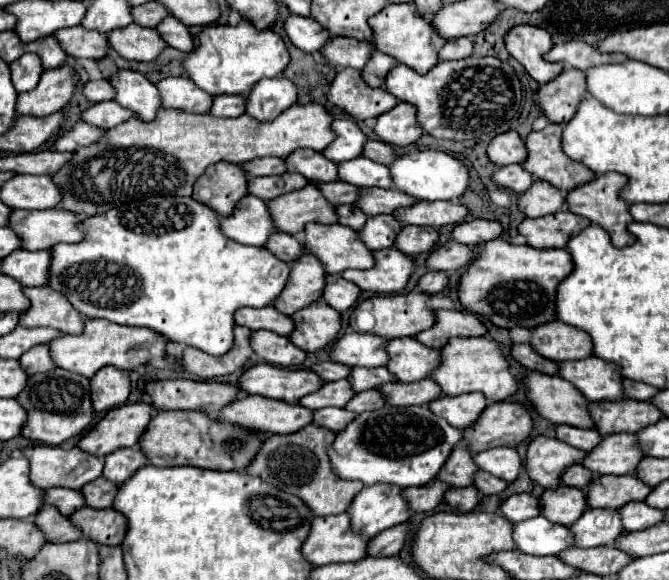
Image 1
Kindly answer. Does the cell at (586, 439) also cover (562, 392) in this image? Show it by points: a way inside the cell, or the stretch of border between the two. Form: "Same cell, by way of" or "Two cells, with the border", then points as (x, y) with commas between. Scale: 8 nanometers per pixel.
Two cells, with the border (556, 426), (563, 424), (571, 425), (571, 427), (585, 429), (596, 428)

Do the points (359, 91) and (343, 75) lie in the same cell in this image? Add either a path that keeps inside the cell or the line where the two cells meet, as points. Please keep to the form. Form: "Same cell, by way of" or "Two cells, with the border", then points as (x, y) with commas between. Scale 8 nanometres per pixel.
Same cell, by way of (355, 80)

